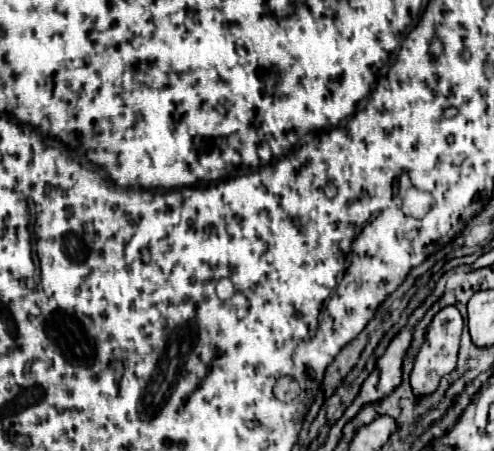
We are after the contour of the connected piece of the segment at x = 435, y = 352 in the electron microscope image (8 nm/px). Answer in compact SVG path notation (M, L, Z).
M444 306L430 322L426 328L426 338L414 358L414 368L410 372L410 384L414 394L428 394L434 392L440 378L444 374L450 374L456 366L456 354L458 354L458 342L460 342L460 332L462 332L462 316L456 306Z

